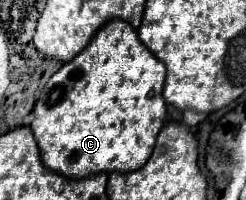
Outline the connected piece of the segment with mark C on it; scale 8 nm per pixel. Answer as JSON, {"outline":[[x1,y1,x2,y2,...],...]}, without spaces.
{"outline":[[123,20,110,21,103,30,99,30,99,34,95,34,95,38,91,38,87,50,83,50,75,62,67,62,67,66,61,66,61,70,51,76,35,102,35,120,31,122,31,130,39,146,43,166,67,178,139,170,151,156,157,134,167,122,167,104,161,96,163,84,165,66,139,42,137,32]]}

